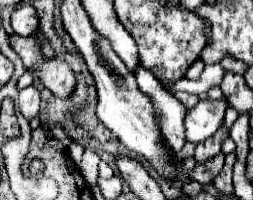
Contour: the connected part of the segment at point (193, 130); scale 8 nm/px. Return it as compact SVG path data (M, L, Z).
M221 96L219 100L205 98L195 108L191 108L187 114L187 120L185 120L187 140L199 144L199 142L207 140L209 136L213 136L217 132L217 128L221 126L227 106L229 106L227 96Z

